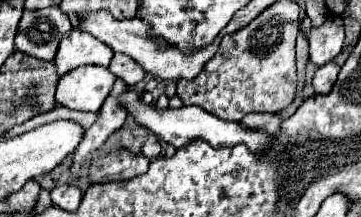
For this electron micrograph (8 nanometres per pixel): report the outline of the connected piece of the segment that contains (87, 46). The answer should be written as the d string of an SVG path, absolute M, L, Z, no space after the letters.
M72 30L62 38L54 66L58 68L58 74L66 74L78 66L96 64L108 68L114 52L100 40L96 40L92 34L82 34L80 30Z

